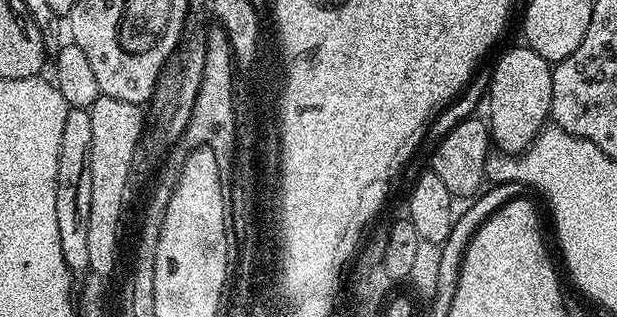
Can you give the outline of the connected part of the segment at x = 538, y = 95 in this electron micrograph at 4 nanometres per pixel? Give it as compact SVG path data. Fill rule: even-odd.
M528 47L510 49L495 65L492 65L488 103L490 117L488 124L493 144L503 153L517 155L526 150L547 128L552 103L551 62Z

